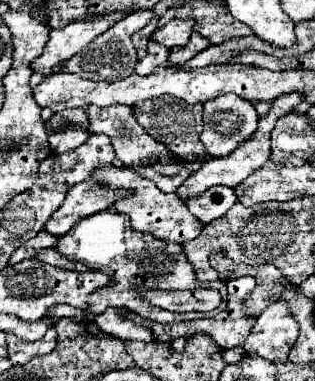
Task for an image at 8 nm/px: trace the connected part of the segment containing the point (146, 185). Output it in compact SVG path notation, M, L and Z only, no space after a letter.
M109 165L109 167L101 167L101 169L93 171L93 175L101 175L101 179L105 179L105 183L109 183L109 187L129 187L133 191L131 197L115 203L115 209L121 215L127 215L131 219L133 229L137 229L141 233L157 235L157 239L165 239L167 243L187 243L201 233L203 223L195 215L191 215L187 205L181 203L181 199L177 199L175 193L159 191L153 181L141 177L137 171L133 171L129 167Z

